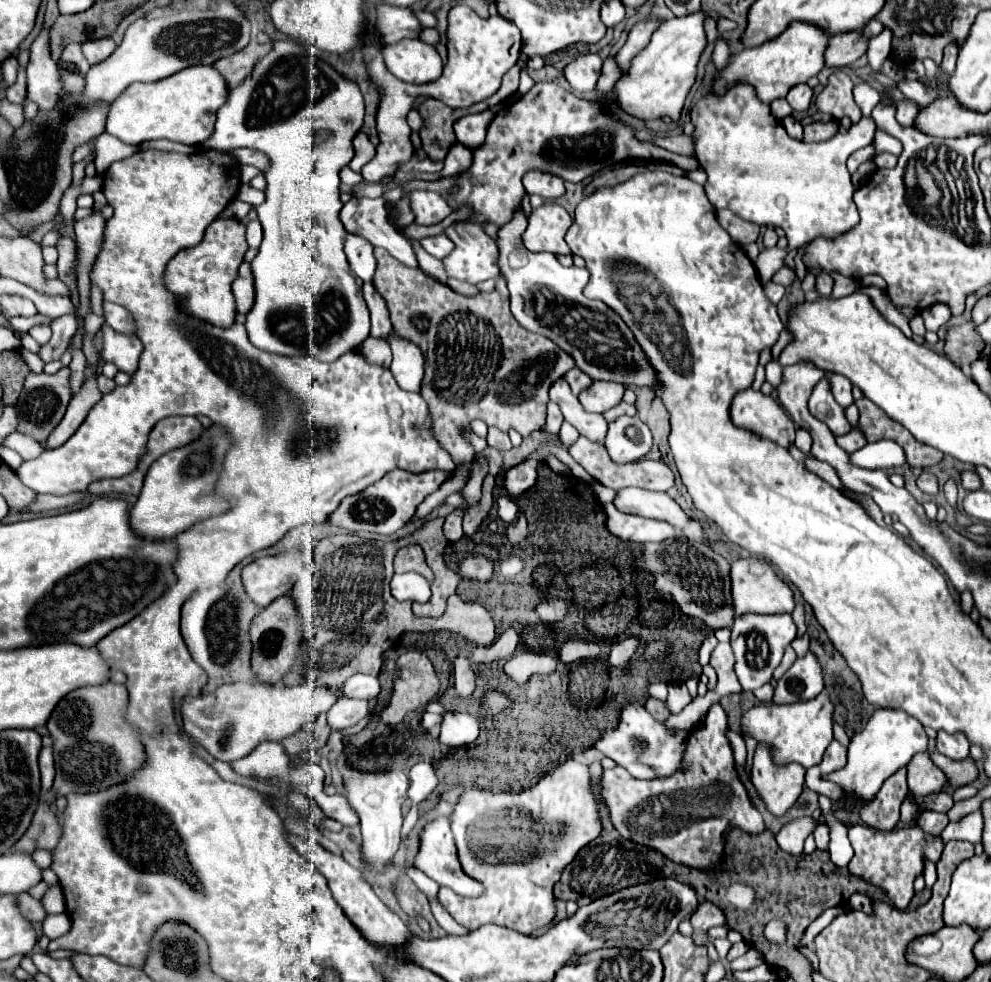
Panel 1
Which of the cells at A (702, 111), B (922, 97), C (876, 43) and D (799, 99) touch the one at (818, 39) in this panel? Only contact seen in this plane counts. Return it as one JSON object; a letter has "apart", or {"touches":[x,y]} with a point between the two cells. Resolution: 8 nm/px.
{"A":{"touches":[742,83]},"B":"apart","C":"apart","D":{"touches":[794,85]}}

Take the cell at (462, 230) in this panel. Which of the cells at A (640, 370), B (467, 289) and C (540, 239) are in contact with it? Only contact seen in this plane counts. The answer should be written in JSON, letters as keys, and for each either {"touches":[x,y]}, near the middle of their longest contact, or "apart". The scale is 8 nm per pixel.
{"A":{"touches":[497,257]},"B":{"touches":[463,281]},"C":"apart"}

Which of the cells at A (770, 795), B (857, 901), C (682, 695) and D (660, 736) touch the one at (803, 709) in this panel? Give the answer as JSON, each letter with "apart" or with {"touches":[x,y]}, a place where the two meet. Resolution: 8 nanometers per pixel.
{"A":{"touches":[781,764]},"B":"apart","C":"apart","D":"apart"}

